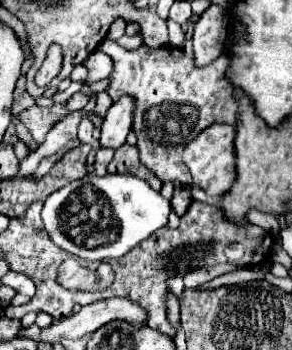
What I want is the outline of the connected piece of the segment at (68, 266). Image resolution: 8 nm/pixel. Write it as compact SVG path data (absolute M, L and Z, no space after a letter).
M70 257L59 266L57 282L69 291L101 291L113 283L113 269L107 263L89 269L75 257Z

